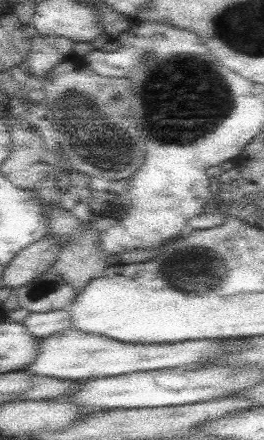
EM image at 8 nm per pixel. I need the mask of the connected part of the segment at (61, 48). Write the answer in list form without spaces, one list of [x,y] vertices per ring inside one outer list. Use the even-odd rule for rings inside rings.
[[[37,34],[32,37],[25,64],[34,76],[43,80],[56,65],[73,55],[75,44],[72,39],[65,36]]]

